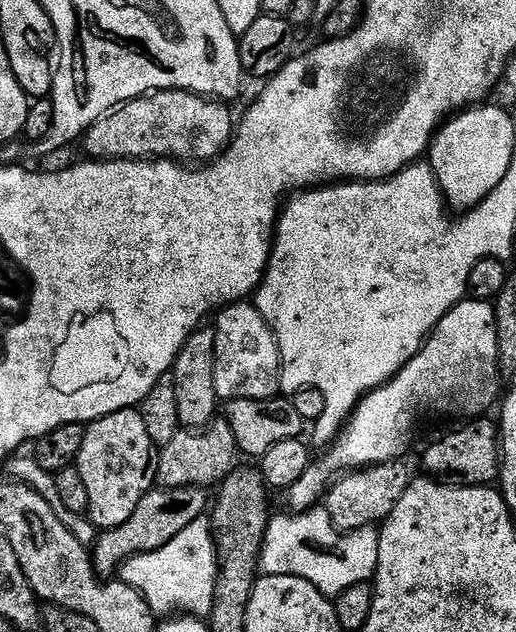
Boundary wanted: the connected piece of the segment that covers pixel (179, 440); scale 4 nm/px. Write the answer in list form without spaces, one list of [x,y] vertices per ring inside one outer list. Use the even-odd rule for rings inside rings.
[[[215,418],[209,427],[202,429],[179,429],[176,437],[168,441],[156,455],[159,488],[171,491],[181,487],[213,488],[220,485],[239,466],[240,452],[236,439],[232,437],[232,429],[225,418]]]

